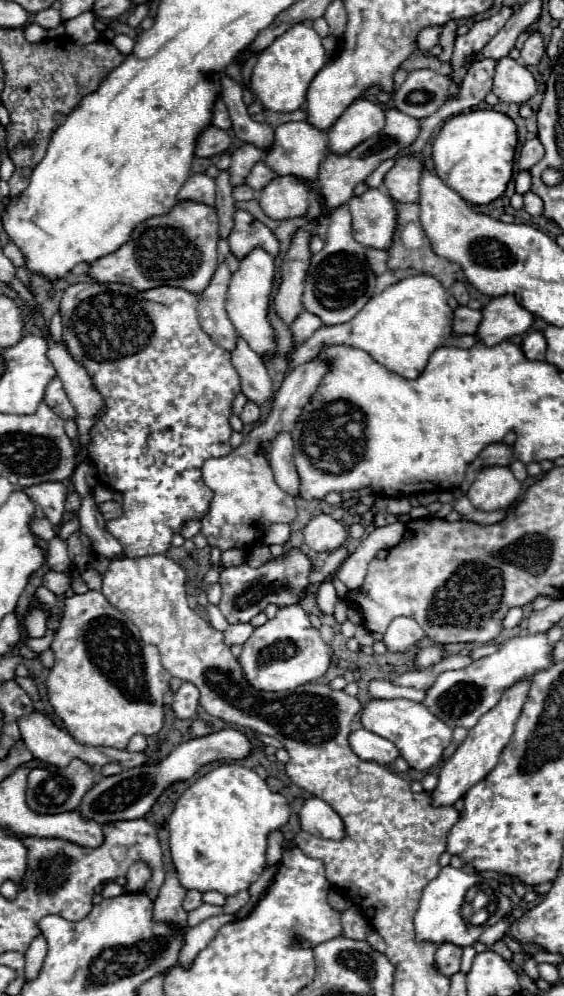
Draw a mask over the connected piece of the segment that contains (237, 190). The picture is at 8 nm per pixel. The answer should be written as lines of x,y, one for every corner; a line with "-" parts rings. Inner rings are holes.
240,185
240,187
234,187
234,199
236,201
252,201
256,199
256,191
248,185

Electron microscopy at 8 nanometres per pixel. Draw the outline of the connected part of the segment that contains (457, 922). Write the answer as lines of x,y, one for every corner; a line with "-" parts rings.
446,865
440,869
440,873
424,887
420,907
414,917
414,927
416,927
416,937
418,941
434,941
434,943
454,943
460,947
468,947
478,937
482,935
482,929
472,927
464,921
462,917
462,903
464,903
464,893
472,885
482,885
486,879
480,873
466,873
464,869
456,869
452,865

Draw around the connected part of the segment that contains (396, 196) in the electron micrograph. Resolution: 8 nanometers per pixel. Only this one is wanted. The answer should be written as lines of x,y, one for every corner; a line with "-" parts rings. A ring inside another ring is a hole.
402,155
394,167
386,173
386,187
394,201
414,203
420,197
420,177
424,171
424,159
420,155

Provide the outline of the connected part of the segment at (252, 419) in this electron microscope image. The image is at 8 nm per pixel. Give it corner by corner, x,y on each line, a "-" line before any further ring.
246,403
244,405
244,409
242,409
242,413
240,413
240,419
242,419
242,423
244,425
254,425
258,419
260,419
260,409
258,409
258,405
256,403

